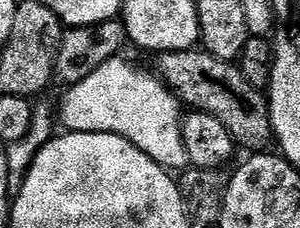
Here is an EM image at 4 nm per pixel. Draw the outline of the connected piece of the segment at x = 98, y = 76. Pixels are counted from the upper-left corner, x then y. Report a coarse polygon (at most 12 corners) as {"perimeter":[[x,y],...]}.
{"perimeter":[[122,59],[64,90],[70,133],[114,133],[184,170],[182,106]]}

